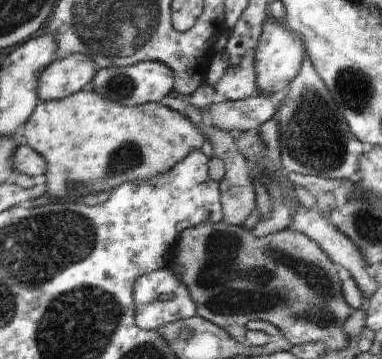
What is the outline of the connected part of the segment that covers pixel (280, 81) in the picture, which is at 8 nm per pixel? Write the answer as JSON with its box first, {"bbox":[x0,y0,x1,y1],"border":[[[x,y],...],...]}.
{"bbox":[254,19,306,95],"border":[[[267,19],[262,26],[255,53],[254,65],[259,92],[263,95],[272,95],[287,89],[291,80],[299,72],[305,57],[306,48],[299,35],[283,27],[281,23]]]}

